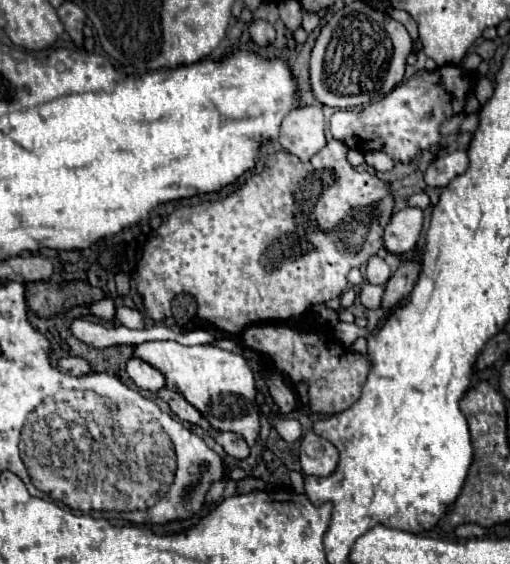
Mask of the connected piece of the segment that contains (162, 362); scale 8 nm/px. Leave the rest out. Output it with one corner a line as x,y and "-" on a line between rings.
173,340
145,342
135,348
135,356
161,370
169,386
175,386
191,406
195,406
215,430
239,434
249,446
259,438
261,408
257,404
257,388
245,358
219,350
215,346
183,346

